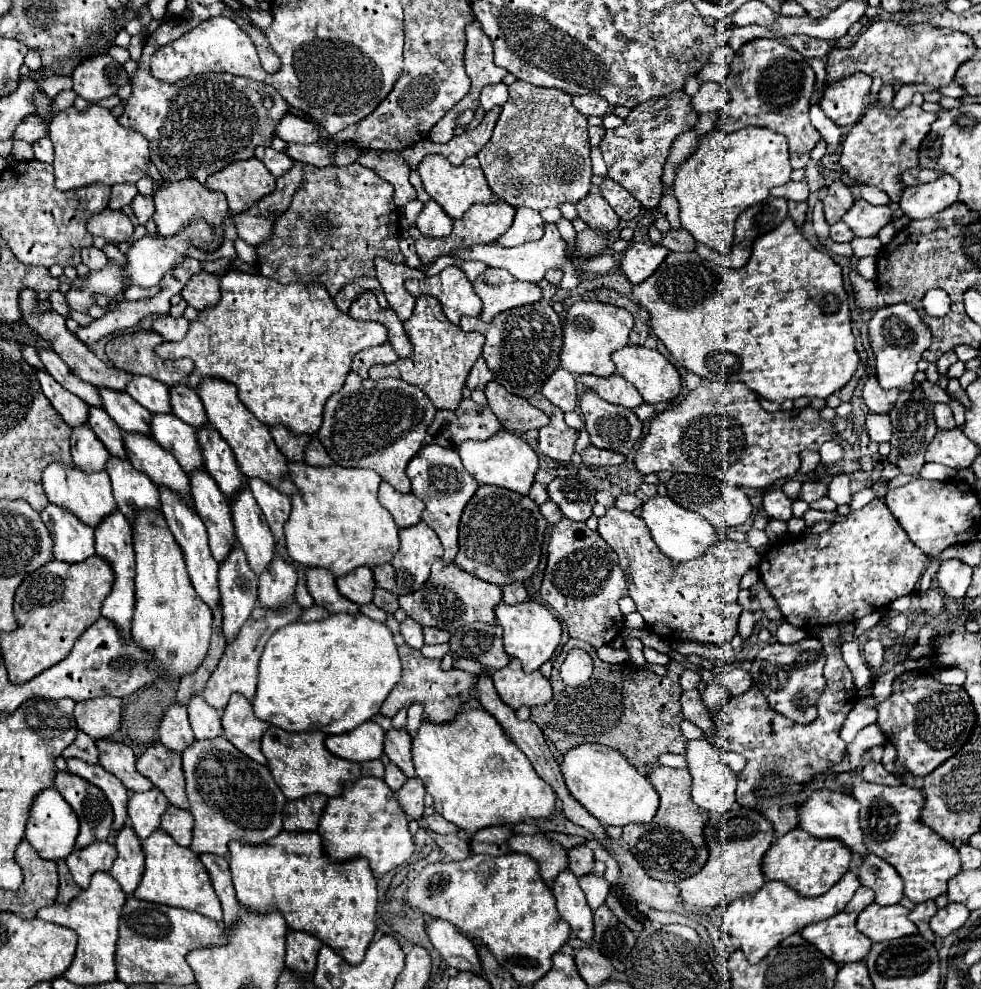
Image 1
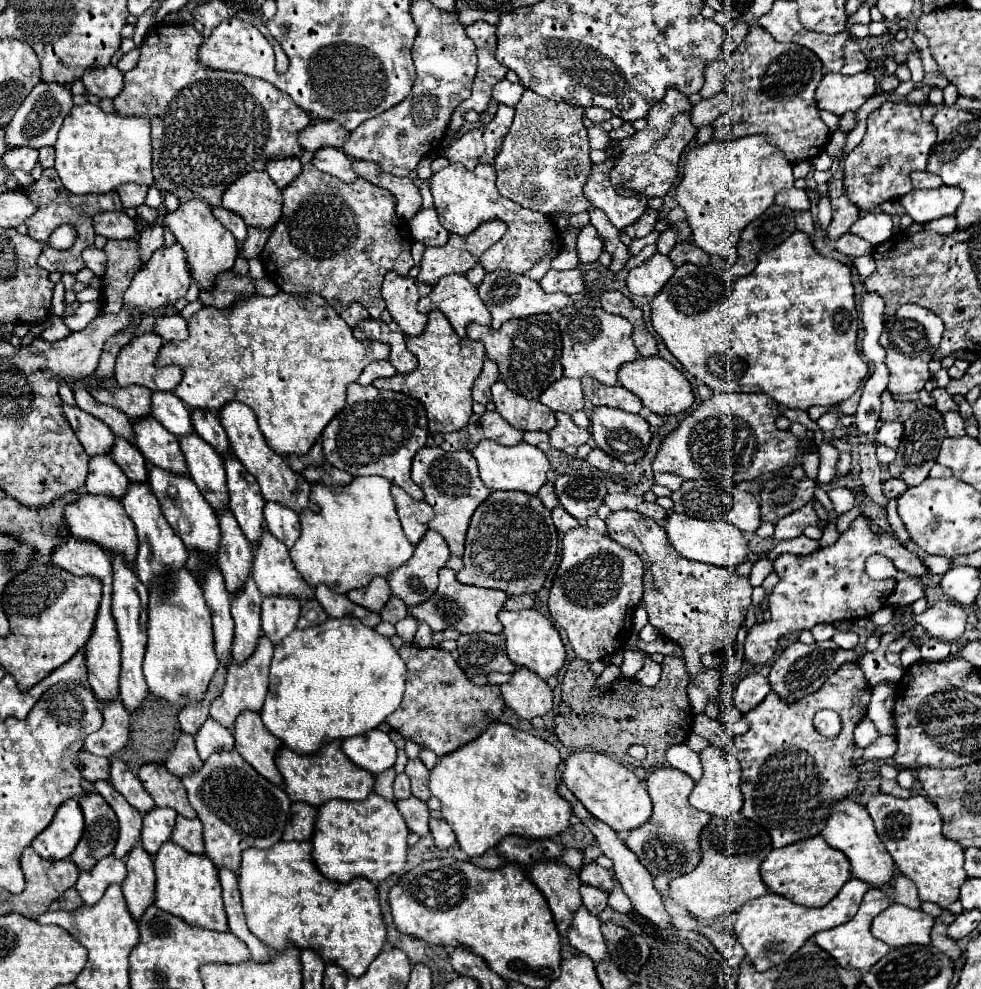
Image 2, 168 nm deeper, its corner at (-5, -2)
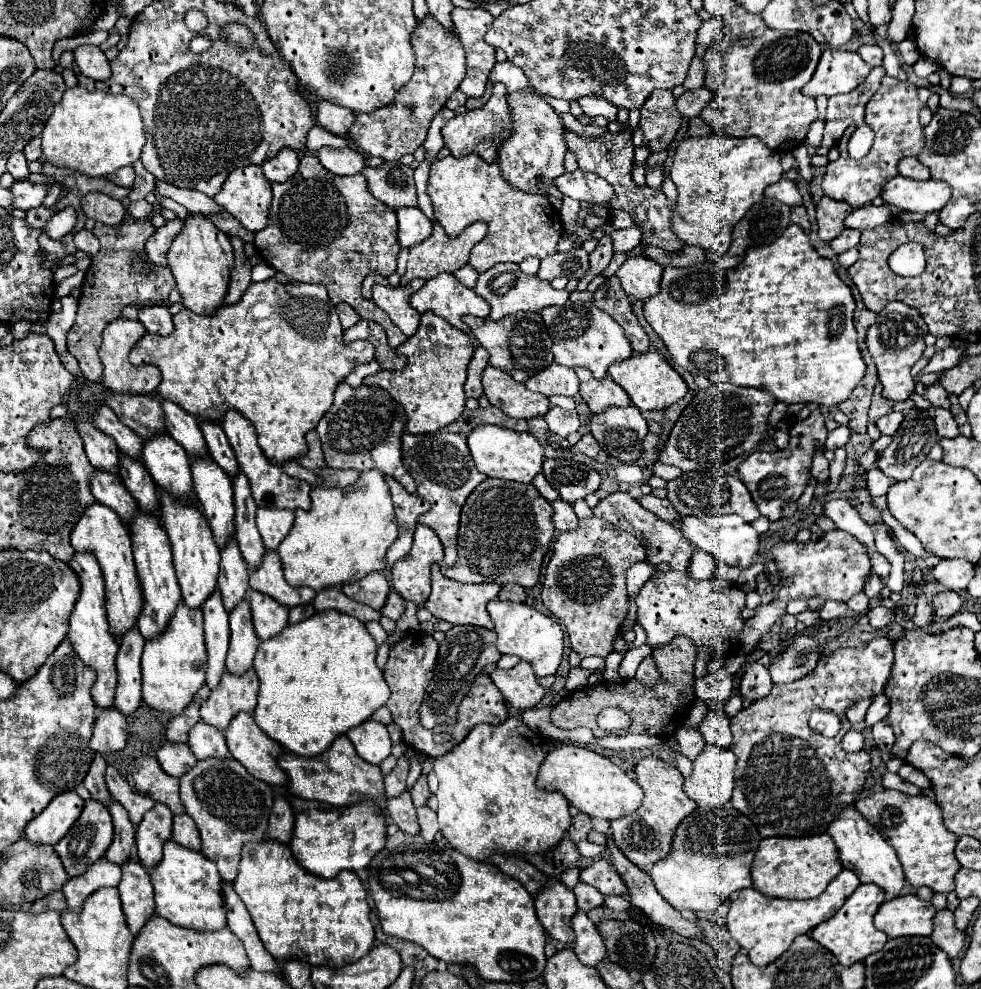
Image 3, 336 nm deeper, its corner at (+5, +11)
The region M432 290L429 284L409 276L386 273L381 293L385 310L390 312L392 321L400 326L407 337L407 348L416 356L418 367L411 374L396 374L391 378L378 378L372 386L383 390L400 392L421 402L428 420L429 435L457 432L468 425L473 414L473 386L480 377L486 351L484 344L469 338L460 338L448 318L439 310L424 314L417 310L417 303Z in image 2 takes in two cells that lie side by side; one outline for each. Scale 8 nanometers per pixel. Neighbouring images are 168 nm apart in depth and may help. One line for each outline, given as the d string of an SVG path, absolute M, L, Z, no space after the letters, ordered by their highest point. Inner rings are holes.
M386 273L381 293L385 310L390 312L392 321L400 326L406 337L420 336L428 323L428 315L417 310L417 303L432 290L429 284L409 276Z
M439 310L428 313L428 323L420 336L407 337L407 348L416 356L418 367L411 374L396 374L391 378L378 378L372 386L400 392L421 402L428 420L429 435L457 432L468 425L473 414L473 386L480 377L486 351L484 344L469 338L460 338L448 318Z

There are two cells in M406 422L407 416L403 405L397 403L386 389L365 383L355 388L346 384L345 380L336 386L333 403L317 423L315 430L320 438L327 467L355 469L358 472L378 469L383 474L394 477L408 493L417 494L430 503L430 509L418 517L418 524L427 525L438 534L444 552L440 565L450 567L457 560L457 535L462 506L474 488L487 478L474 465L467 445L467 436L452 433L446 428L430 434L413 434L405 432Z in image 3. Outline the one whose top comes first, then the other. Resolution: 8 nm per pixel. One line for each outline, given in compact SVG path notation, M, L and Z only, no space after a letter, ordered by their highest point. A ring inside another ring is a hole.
M345 380L336 386L333 403L315 430L327 467L358 472L378 469L394 477L408 493L416 494L416 482L402 460L401 437L405 433L406 422L403 405L397 403L386 389L365 383L355 388Z
M446 428L430 434L413 434L405 432L401 437L403 465L410 472L416 482L416 494L430 503L430 509L418 517L418 524L427 525L438 534L443 545L444 558L440 565L450 567L457 560L457 535L462 506L474 488L486 480L486 475L476 469L467 445L467 436L461 433L452 433Z

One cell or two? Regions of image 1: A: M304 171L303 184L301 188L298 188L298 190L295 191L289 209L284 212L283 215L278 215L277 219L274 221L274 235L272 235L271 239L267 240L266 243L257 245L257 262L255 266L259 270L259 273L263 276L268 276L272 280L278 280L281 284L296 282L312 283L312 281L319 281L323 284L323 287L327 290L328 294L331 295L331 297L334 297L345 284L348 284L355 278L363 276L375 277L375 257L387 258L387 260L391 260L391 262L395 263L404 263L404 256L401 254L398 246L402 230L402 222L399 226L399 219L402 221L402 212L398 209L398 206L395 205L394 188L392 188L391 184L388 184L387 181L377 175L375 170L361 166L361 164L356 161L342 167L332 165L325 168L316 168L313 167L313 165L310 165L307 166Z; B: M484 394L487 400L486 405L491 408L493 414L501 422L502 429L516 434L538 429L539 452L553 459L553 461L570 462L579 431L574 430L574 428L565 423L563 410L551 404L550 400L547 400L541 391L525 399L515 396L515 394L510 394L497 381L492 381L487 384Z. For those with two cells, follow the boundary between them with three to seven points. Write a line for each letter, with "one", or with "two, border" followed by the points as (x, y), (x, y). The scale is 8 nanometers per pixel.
A: one
B: two, border (525, 399), (548, 417), (548, 422), (538, 429)

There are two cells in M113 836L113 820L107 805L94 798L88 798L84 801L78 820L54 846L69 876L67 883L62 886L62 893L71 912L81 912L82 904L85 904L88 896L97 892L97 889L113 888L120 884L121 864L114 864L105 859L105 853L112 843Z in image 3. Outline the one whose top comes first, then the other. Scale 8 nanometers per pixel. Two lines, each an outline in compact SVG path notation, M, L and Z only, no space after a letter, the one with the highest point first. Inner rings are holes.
M88 798L84 801L78 820L68 830L68 833L58 841L58 844L54 846L54 850L62 860L64 869L69 877L81 876L97 859L105 856L110 843L112 843L113 836L113 820L107 805L103 805L100 801L94 800L94 798Z
M105 856L97 859L81 876L69 877L67 883L62 886L67 908L71 912L81 912L82 904L85 904L88 896L100 888L117 887L121 878L121 864L114 864L105 859Z

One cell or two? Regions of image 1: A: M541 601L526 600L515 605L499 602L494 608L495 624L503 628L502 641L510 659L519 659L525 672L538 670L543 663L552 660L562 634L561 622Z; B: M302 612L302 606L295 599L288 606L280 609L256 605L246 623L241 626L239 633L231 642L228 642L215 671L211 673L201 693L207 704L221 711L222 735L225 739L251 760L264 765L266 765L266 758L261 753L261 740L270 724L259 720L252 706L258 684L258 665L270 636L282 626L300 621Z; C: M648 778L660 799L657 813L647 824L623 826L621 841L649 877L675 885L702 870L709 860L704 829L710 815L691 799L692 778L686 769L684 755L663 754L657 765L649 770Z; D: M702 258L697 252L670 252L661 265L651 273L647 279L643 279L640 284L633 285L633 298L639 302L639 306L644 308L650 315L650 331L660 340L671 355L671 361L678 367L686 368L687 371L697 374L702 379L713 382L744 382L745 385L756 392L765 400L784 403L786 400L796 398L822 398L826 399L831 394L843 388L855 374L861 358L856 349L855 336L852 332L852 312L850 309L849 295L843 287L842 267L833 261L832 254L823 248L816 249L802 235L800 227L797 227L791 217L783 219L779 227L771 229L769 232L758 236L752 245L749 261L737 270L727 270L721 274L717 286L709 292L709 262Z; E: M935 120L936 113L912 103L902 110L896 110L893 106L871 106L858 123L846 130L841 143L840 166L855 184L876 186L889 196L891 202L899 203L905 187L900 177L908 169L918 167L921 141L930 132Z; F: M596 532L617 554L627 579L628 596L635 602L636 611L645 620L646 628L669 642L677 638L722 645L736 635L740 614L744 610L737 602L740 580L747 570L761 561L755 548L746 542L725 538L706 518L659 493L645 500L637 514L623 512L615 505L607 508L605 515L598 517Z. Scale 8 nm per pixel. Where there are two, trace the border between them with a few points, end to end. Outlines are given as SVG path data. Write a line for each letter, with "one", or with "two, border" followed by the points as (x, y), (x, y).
A: one
B: two, border (251, 701), (244, 695), (235, 692), (229, 697), (221, 712)
C: two, border (657, 764), (671, 767), (685, 769)
D: one
E: one
F: two, border (637, 514), (646, 525), (655, 545), (675, 563), (700, 555), (713, 542), (723, 537)

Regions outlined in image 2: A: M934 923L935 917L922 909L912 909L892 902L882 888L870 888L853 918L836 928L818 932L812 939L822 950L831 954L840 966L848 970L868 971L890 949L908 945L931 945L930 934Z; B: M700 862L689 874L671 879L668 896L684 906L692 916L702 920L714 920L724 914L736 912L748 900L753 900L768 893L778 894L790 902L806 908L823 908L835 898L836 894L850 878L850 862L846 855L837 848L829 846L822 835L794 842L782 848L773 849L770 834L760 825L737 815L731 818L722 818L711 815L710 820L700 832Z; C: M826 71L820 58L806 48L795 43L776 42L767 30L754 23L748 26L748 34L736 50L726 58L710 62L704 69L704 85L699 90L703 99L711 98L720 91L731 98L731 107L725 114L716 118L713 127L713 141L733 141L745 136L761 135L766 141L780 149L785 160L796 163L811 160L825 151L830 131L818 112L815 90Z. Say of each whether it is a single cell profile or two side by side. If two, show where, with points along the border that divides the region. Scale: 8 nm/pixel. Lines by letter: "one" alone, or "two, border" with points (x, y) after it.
A: two, border (892, 902), (871, 922), (870, 927), (870, 931), (890, 948)
B: two, border (772, 848), (759, 865), (760, 877), (769, 892)
C: two, border (726, 58), (727, 77), (722, 88), (723, 90)

